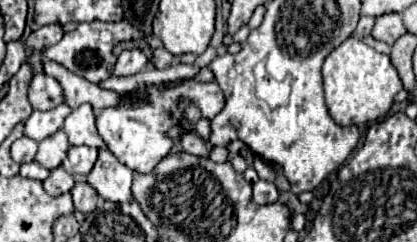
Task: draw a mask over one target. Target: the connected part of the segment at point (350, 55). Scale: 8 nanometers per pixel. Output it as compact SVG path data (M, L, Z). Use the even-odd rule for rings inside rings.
M349 36L341 46L337 46L325 58L323 86L325 86L325 102L329 108L329 116L339 126L351 126L351 124L367 124L371 120L383 118L389 112L395 94L401 90L401 80L389 56L367 46L357 36Z

